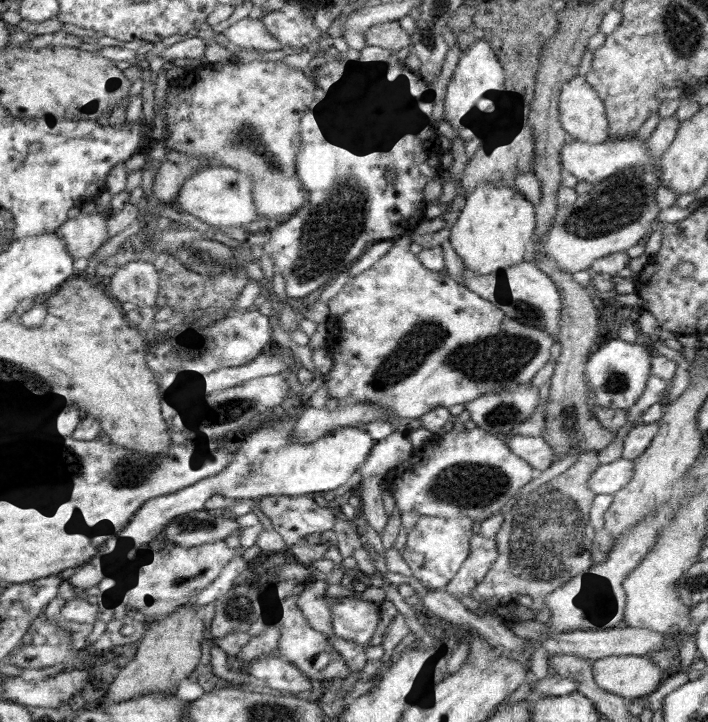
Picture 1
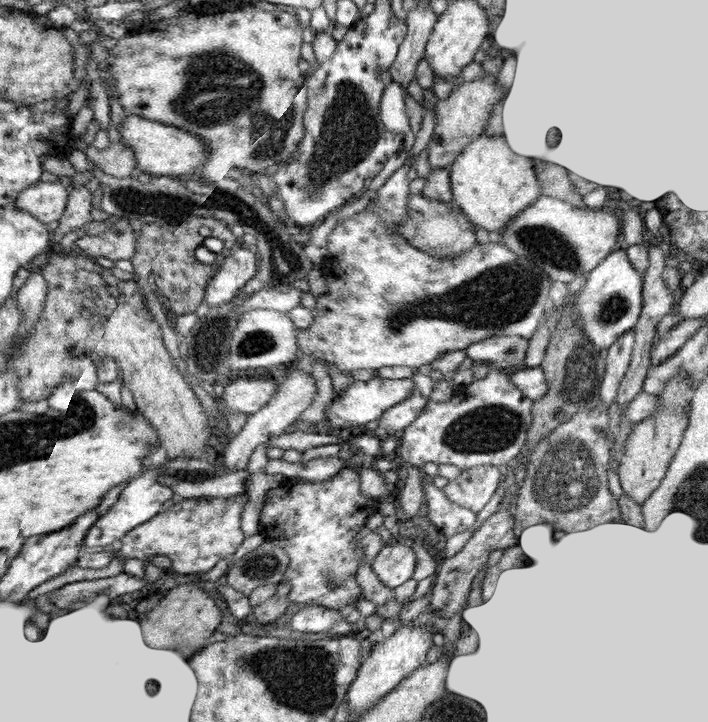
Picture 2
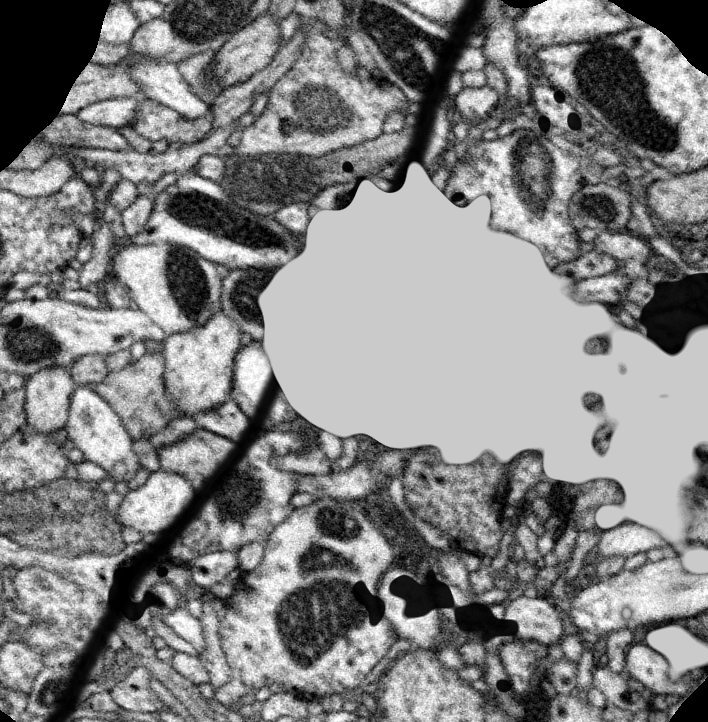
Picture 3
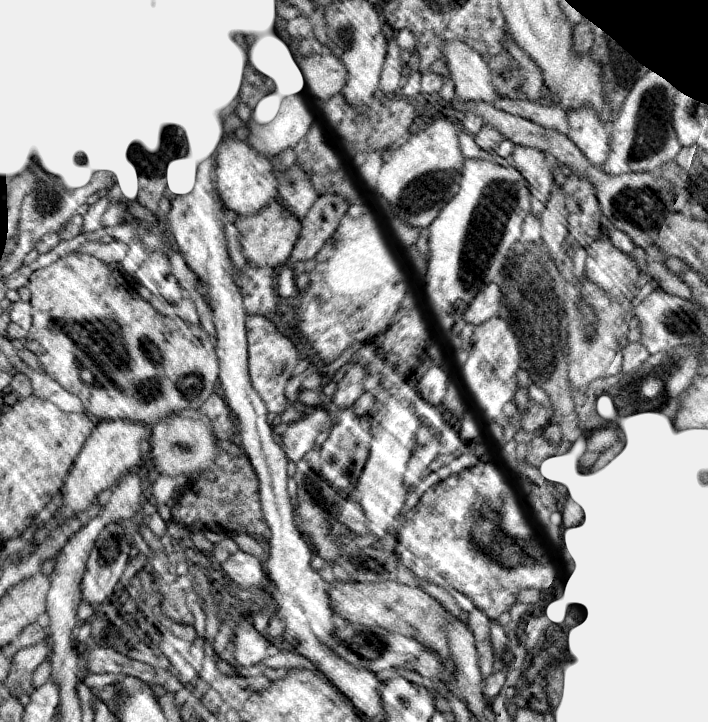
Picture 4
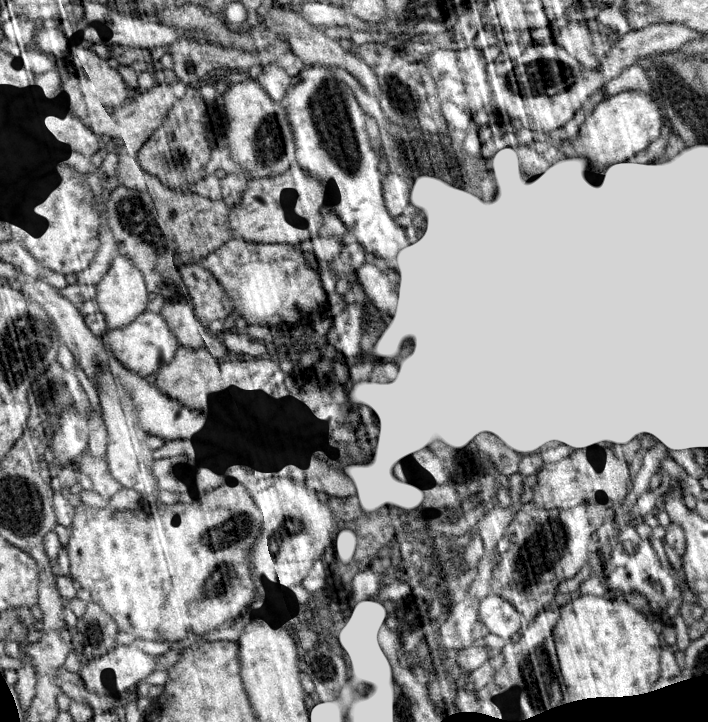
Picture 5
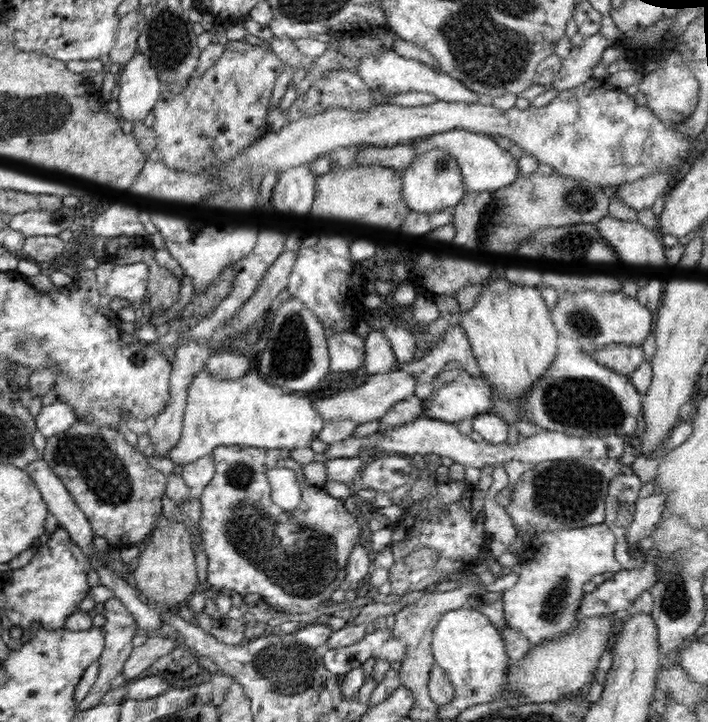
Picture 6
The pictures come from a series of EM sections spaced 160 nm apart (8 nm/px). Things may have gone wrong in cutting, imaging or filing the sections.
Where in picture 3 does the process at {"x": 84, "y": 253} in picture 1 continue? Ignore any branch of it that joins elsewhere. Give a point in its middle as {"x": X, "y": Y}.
{"x": 533, "y": 617}

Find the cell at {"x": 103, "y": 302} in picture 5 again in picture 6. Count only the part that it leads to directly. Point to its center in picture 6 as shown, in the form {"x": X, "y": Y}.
{"x": 486, "y": 168}

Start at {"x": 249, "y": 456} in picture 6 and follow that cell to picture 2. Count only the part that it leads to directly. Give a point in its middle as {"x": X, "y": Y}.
{"x": 319, "y": 522}

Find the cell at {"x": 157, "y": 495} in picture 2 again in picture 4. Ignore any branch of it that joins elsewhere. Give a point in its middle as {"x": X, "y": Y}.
{"x": 410, "y": 708}

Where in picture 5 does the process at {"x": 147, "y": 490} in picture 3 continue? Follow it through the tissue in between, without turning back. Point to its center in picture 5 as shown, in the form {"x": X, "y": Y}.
{"x": 147, "y": 343}

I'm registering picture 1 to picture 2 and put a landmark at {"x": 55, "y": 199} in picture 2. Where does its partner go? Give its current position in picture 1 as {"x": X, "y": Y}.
{"x": 78, "y": 240}

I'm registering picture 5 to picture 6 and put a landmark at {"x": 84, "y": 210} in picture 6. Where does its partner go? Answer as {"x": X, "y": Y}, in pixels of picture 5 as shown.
{"x": 311, "y": 651}

